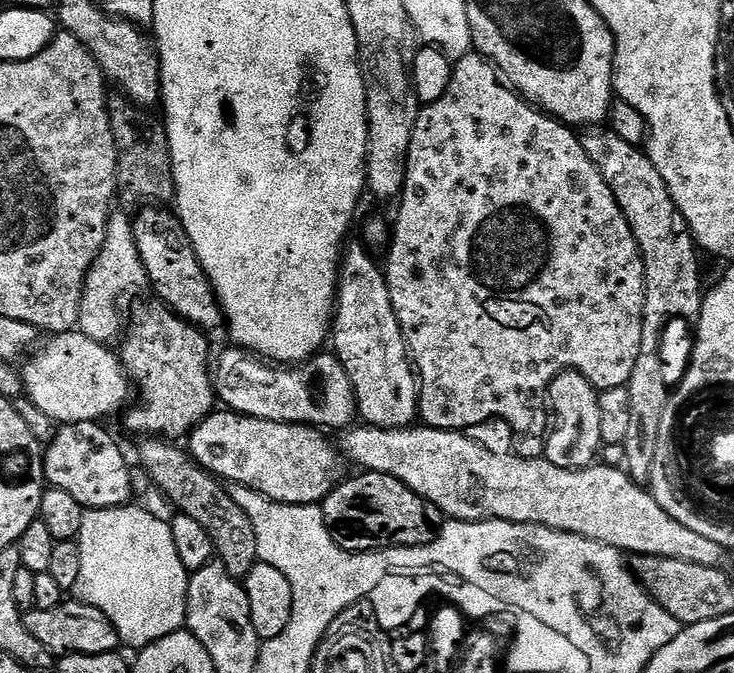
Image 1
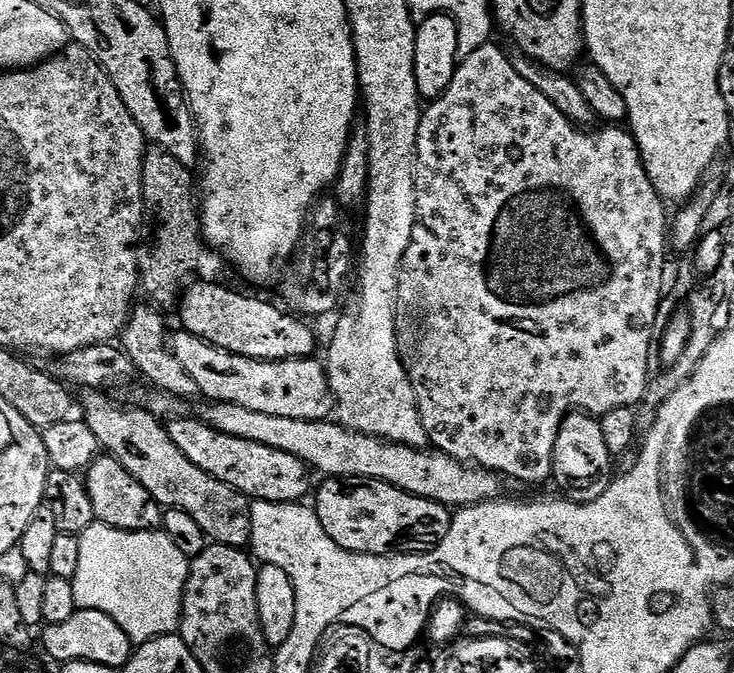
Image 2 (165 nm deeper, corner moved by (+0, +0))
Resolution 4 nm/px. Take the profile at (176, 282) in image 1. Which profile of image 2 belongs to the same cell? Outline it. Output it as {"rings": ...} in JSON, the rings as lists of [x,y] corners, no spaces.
{"rings":[[[199,280],[189,283],[180,298],[178,313],[180,312],[180,320],[184,323],[181,324],[183,331],[242,358],[278,362],[307,360],[315,353],[312,351],[316,348],[316,336],[307,319],[291,311],[283,312],[278,305],[271,304],[268,300],[243,296],[224,284]]]}

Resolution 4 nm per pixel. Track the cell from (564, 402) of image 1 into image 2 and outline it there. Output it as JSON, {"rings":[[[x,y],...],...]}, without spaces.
{"rings":[[[570,412],[565,416],[558,430],[558,442],[554,442],[552,475],[554,484],[561,488],[563,495],[574,504],[592,504],[596,498],[605,494],[613,482],[614,457],[606,450],[599,419],[587,412]]]}

